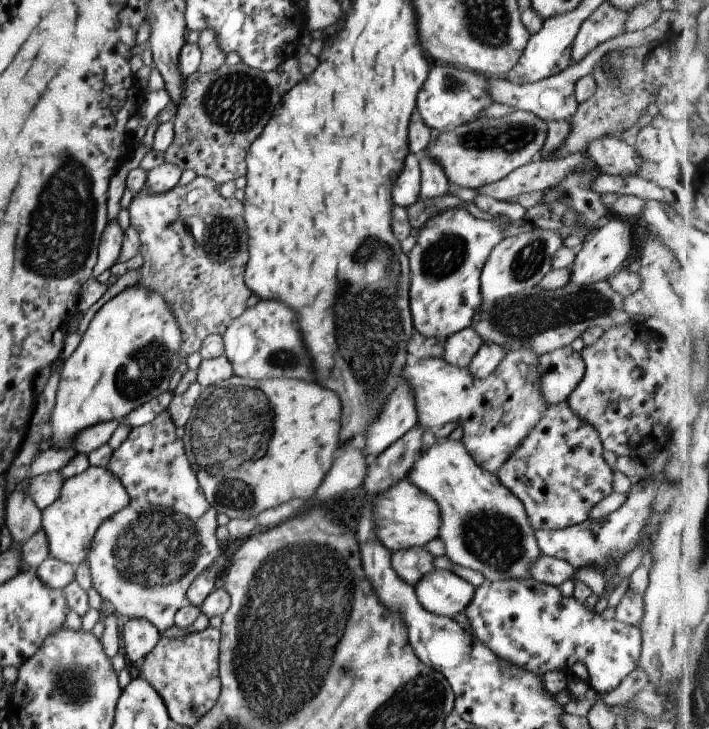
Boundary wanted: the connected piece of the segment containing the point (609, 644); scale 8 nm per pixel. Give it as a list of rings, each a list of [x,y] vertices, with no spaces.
[[[506,578],[506,580],[496,580],[496,582],[485,580],[474,590],[472,602],[468,604],[465,613],[470,620],[468,631],[504,662],[520,666],[540,677],[550,670],[569,672],[574,664],[582,662],[588,670],[587,682],[595,694],[612,692],[638,666],[641,654],[639,628],[624,624],[616,618],[602,618],[573,596],[570,598],[563,596],[557,586],[539,583],[533,578],[526,578],[526,580]]]

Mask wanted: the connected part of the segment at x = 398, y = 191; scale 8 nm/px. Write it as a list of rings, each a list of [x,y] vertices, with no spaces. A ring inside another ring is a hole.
[[[410,153],[403,166],[404,170],[398,178],[398,184],[392,188],[392,200],[407,209],[418,202],[422,180],[419,161],[415,155]]]

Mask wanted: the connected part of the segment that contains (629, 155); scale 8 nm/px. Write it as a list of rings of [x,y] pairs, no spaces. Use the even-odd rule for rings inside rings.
[[[605,135],[596,140],[590,140],[586,146],[587,155],[600,167],[602,173],[608,176],[634,176],[644,159],[636,147],[630,146],[620,137]]]

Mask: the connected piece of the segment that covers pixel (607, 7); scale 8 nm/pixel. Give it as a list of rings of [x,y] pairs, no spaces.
[[[602,3],[582,24],[574,40],[571,64],[580,62],[588,52],[624,33],[630,12],[622,12],[612,4]]]

